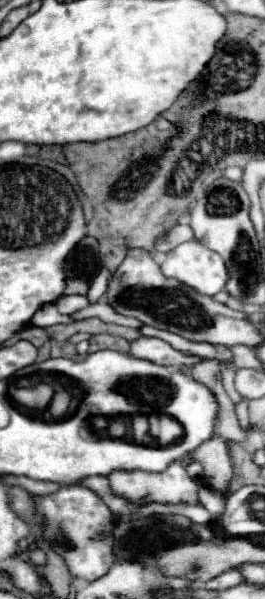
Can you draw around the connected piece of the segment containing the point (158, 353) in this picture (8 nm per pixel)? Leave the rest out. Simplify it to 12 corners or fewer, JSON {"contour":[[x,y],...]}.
{"contour":[[154,337],[130,341],[128,353],[152,363],[192,367],[202,361]]}

